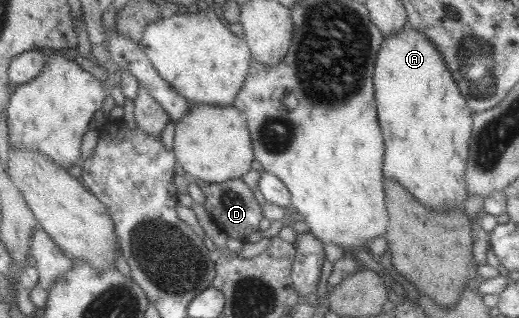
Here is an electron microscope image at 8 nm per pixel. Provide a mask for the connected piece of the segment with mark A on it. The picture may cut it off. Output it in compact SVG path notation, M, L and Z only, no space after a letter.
M404 25L395 34L384 36L373 70L376 118L384 142L383 178L397 180L403 190L407 190L427 210L464 210L468 196L463 171L467 163L467 144L472 137L474 112L466 105L440 52L426 36Z

